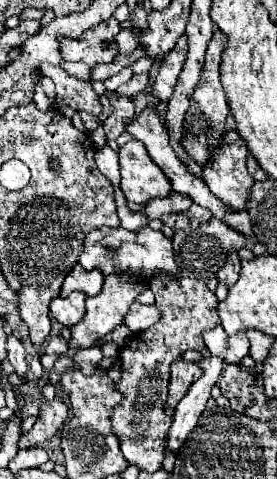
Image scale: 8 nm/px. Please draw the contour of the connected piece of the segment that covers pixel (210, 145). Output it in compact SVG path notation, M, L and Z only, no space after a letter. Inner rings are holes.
M214 31L210 43L208 43L208 51L206 51L206 63L202 67L202 77L198 81L198 87L194 89L194 97L192 97L192 105L186 113L186 121L184 121L184 147L186 151L190 151L188 155L194 157L194 161L198 165L206 165L208 155L212 153L212 149L220 143L224 131L226 131L226 117L230 113L228 109L228 101L226 101L226 93L220 85L220 55L226 47L226 35L222 31Z

